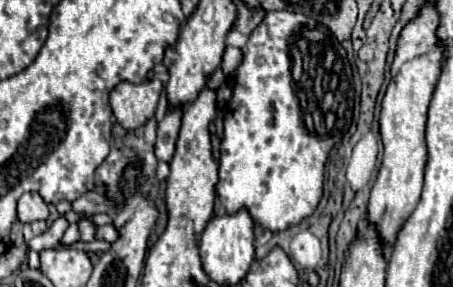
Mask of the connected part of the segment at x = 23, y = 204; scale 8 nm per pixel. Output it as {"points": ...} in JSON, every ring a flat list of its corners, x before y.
{"points":[[25,192,19,198,19,206,17,206,17,214,21,222,35,222,35,220,47,220,49,216,49,208,43,202,43,198,37,192]]}

